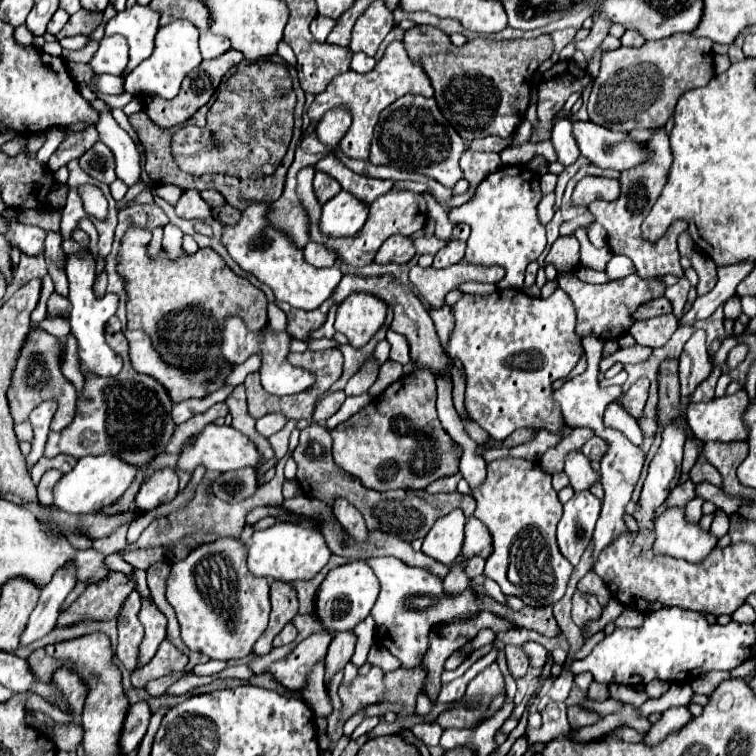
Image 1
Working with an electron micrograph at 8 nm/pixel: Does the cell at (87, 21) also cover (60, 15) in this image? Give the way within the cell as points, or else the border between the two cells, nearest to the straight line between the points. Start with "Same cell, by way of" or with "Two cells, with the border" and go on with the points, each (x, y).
Two cells, with the border (56, 36), (64, 28), (64, 25), (66, 25), (68, 19), (71, 16)

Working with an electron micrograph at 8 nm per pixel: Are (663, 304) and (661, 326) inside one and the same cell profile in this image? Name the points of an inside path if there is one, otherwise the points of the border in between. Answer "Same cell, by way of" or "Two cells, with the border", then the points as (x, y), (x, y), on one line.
Two cells, with the border (636, 321), (650, 320), (662, 315), (667, 315), (668, 313), (673, 313)

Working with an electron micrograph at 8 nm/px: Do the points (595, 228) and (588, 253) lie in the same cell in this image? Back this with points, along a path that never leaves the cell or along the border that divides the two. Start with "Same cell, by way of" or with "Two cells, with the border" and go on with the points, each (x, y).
Two cells, with the border (586, 230), (589, 241), (597, 249), (602, 249), (602, 247), (607, 246)

